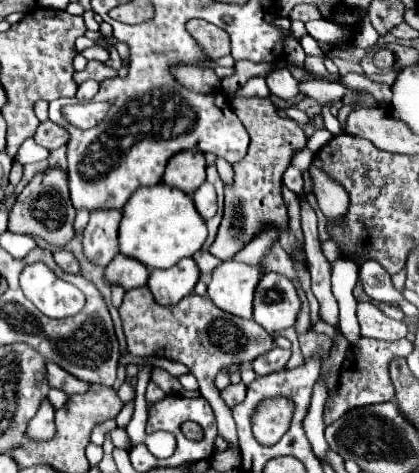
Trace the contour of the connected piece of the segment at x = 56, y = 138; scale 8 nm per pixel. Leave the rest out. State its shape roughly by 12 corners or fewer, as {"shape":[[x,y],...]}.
{"shape":[[41,122],[35,142],[47,150],[67,146],[69,134],[59,124]]}

